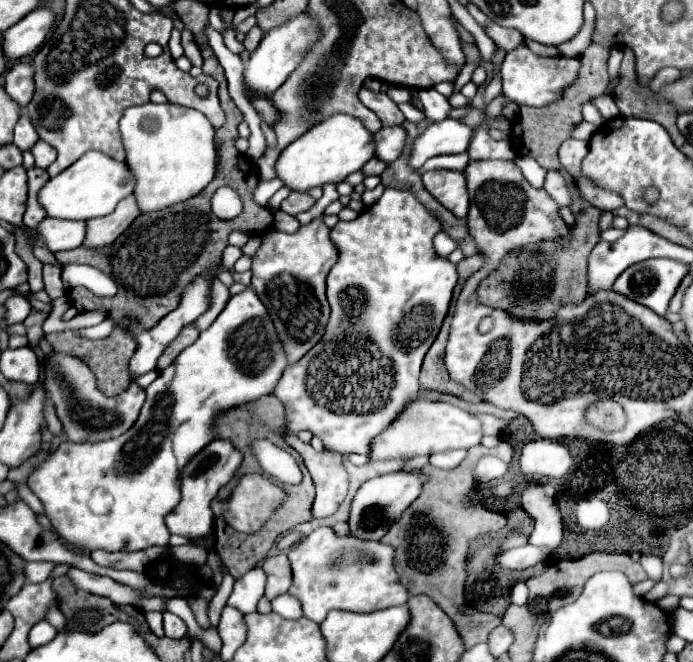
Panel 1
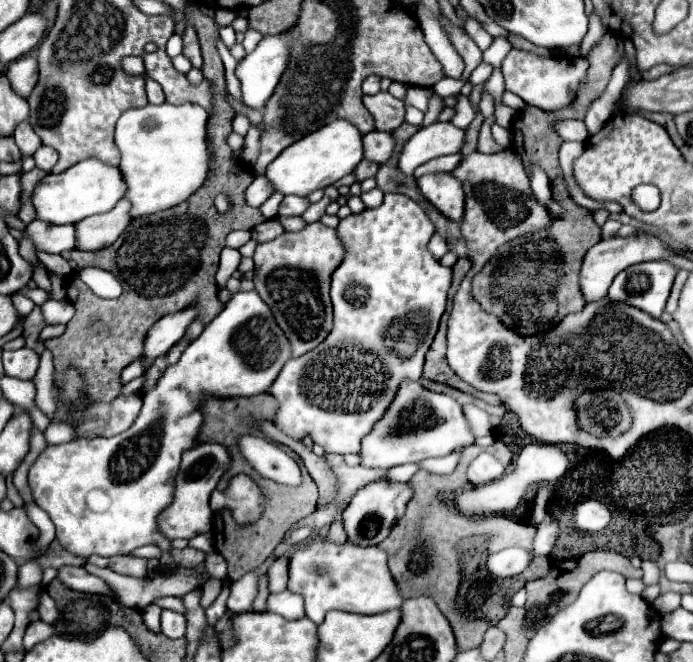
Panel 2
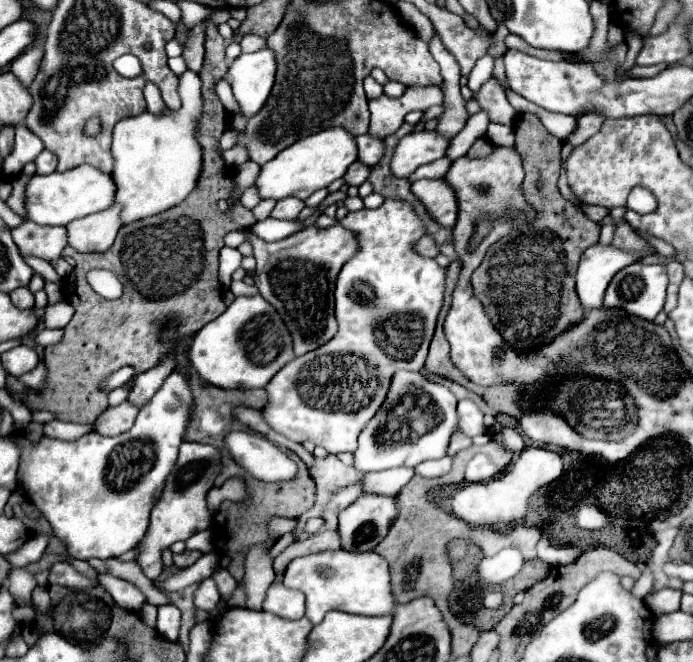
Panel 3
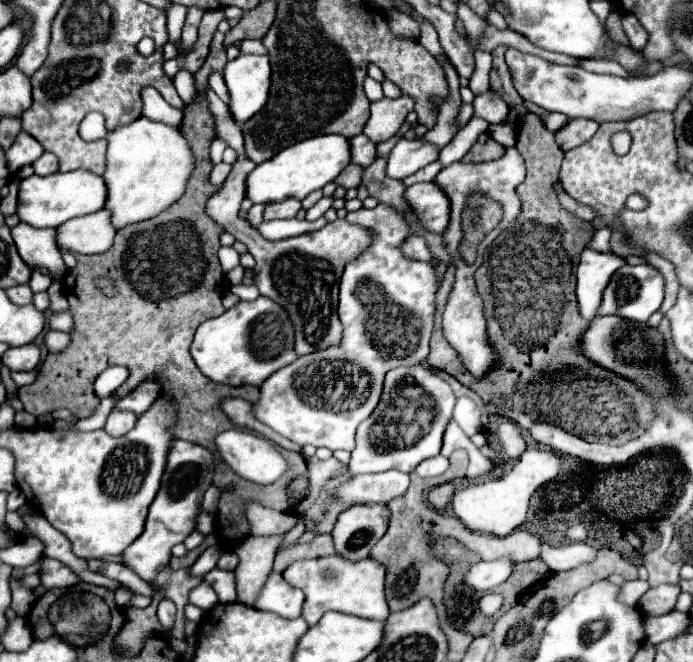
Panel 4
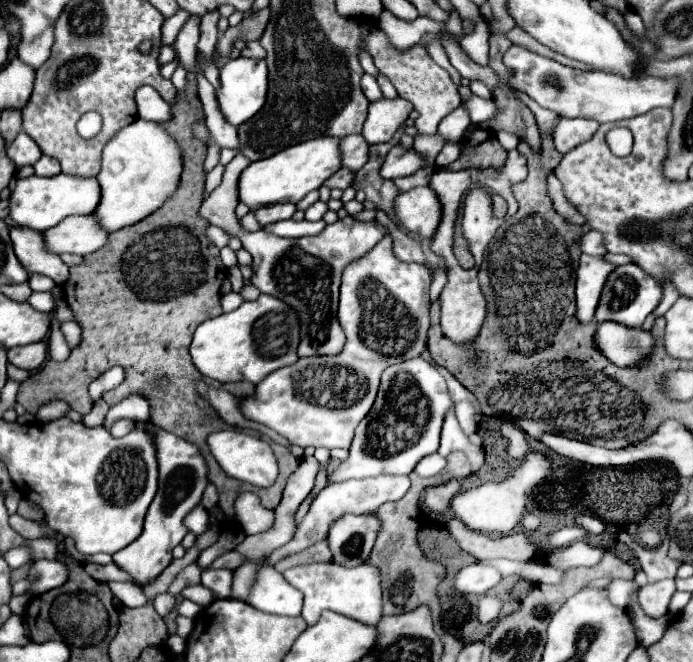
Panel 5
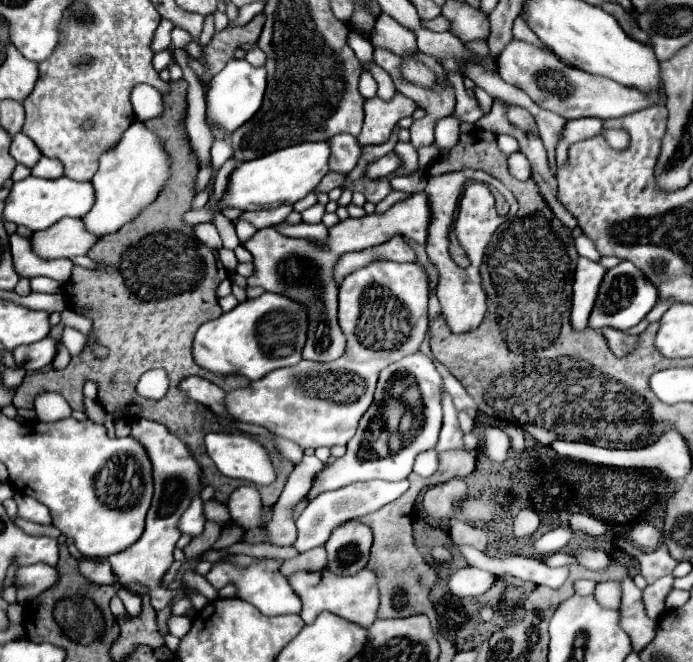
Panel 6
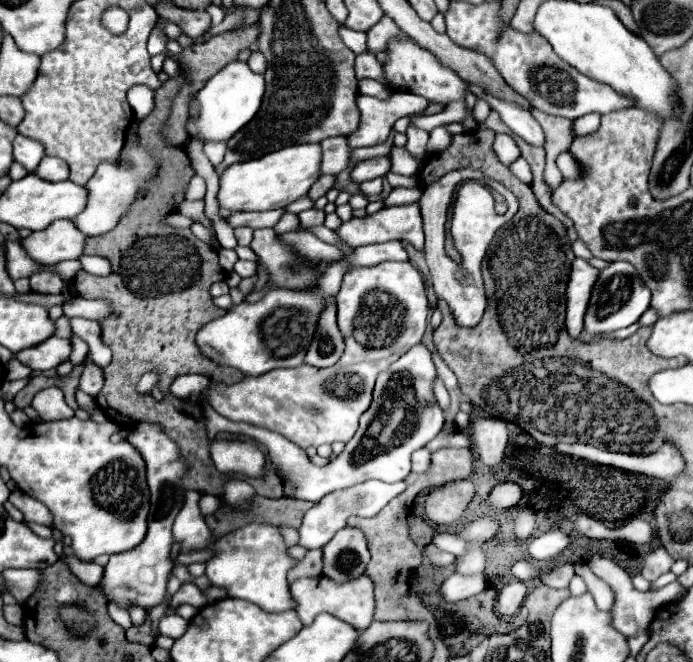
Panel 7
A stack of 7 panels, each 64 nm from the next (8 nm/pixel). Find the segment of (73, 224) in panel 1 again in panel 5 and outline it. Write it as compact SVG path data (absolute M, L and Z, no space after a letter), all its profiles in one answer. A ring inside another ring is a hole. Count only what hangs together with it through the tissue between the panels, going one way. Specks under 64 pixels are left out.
M14 226L10 230L14 252L30 274L44 274L52 278L58 286L68 280L68 266L60 260L58 254L48 252L44 244L44 234L26 226Z

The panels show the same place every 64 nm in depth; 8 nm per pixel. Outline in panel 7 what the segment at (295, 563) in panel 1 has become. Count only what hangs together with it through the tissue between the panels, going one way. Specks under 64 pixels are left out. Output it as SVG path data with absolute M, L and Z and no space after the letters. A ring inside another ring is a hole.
M362 574L348 582L334 582L328 576L314 576L314 578L298 578L290 584L290 592L296 600L296 612L304 626L312 624L312 620L320 612L328 612L348 624L352 624L358 630L366 630L370 622L374 620L374 582L370 576Z

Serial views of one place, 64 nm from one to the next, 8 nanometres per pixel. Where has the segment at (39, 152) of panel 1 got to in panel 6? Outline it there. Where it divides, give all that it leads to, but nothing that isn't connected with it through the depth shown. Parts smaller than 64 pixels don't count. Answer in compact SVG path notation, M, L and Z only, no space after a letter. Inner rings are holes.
M42 156L38 160L38 164L32 168L32 176L38 176L38 178L50 178L52 180L52 178L58 178L62 174L64 174L64 168L62 168L60 160L56 160L56 158Z

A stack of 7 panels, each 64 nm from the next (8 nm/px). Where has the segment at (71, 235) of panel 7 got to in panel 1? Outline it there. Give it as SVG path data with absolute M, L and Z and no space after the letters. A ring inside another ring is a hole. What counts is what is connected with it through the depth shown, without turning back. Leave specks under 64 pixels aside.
M136 196L124 198L110 216L88 220L88 236L84 244L90 248L100 248L104 244L112 244L132 222L140 216L140 208Z

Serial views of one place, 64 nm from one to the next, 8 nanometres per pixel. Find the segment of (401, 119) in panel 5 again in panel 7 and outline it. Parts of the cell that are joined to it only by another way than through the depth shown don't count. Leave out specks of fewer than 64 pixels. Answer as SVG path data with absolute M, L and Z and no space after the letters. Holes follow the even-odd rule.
M394 90L388 100L378 100L372 96L358 96L360 108L360 128L348 136L352 148L376 146L386 142L394 122L402 116L412 116L422 112L428 100L412 92Z

